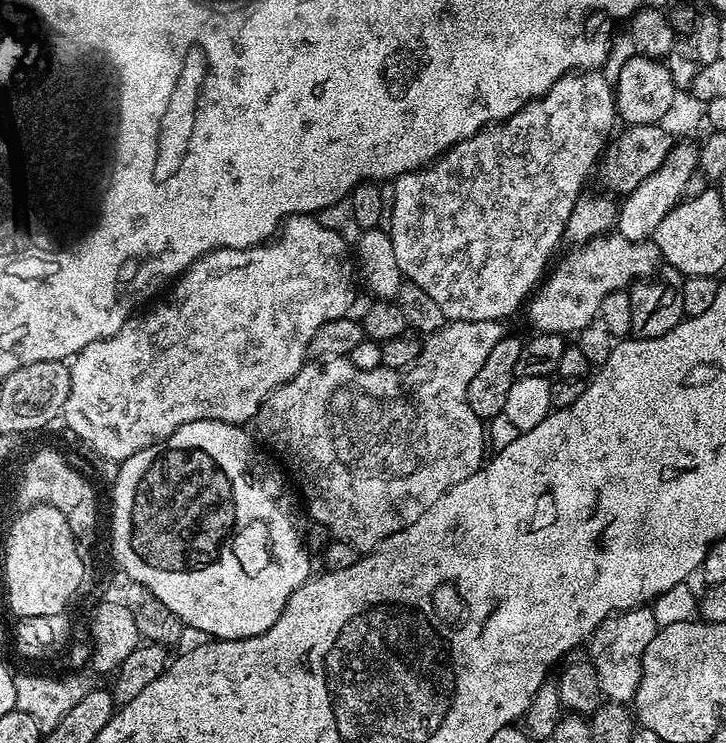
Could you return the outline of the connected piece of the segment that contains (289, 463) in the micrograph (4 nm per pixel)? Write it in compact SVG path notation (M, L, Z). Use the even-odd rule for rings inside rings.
M498 320L448 322L423 341L420 357L416 359L416 363L411 368L404 371L383 366L359 368L358 365L351 364L353 361L347 356L308 362L298 370L298 374L294 378L290 378L290 382L278 386L265 398L254 421L257 432L255 435L261 441L264 439L284 459L283 467L287 469L290 476L290 471L292 471L292 476L296 479L301 494L304 495L304 504L308 507L309 514L312 515L311 519L315 523L326 526L329 537L361 550L371 550L386 538L390 538L390 534L398 534L398 530L418 522L418 518L422 518L422 514L426 514L426 510L430 510L430 506L434 506L434 502L438 502L438 498L442 498L442 494L446 494L446 490L450 490L450 486L458 486L458 482L470 478L470 474L477 472L481 464L485 463L484 428L486 428L486 424L485 421L476 417L474 410L470 410L468 387L474 374L478 374L478 370L482 370L482 362L486 362L490 350L494 350L494 346L498 346L498 342L506 335L504 326Z

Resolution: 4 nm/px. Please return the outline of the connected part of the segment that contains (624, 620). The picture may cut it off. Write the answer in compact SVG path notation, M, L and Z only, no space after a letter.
M641 606L608 616L590 637L586 651L594 662L594 670L598 670L600 690L607 699L617 700L620 704L635 701L638 682L642 678L642 654L646 654L646 646L650 646L650 638L654 638L658 627L656 616L650 609Z

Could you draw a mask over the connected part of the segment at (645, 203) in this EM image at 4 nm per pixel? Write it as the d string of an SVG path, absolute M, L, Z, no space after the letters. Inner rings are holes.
M690 142L673 143L666 162L662 162L662 166L658 166L658 170L654 170L654 174L650 174L650 178L642 182L642 186L638 186L623 197L624 204L622 200L616 214L615 231L619 235L625 236L628 240L641 242L655 237L658 222L662 222L662 218L666 218L666 214L670 214L670 210L674 210L674 206L685 199L683 191L686 182L698 172L700 154L696 144L686 143Z

